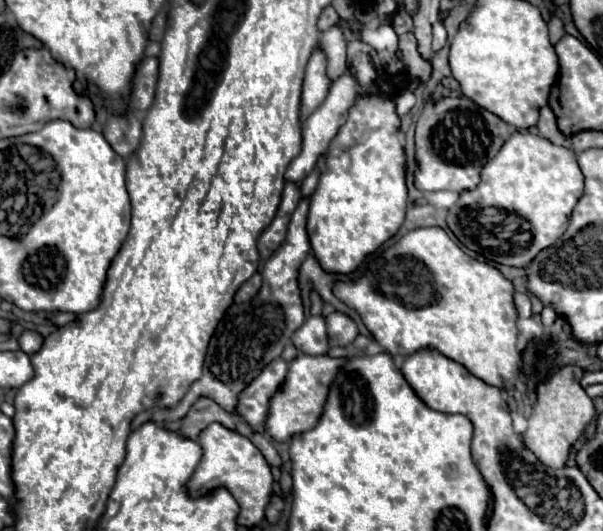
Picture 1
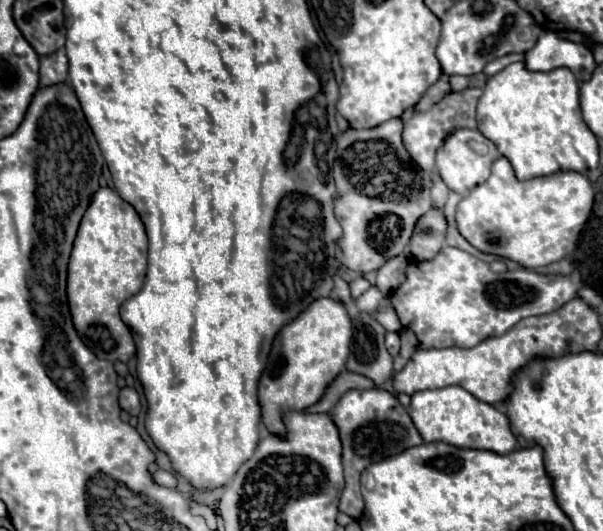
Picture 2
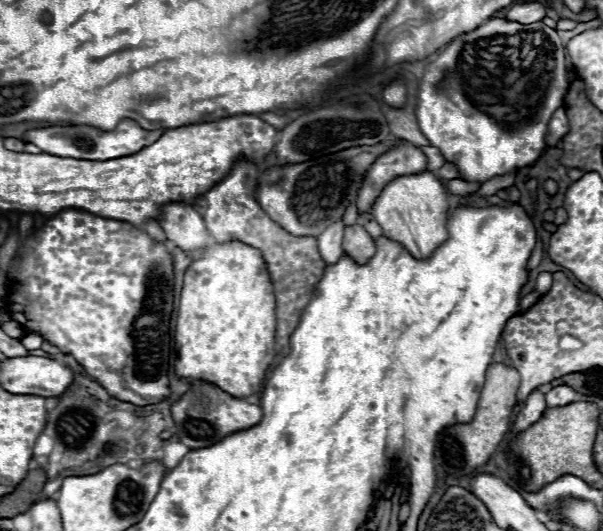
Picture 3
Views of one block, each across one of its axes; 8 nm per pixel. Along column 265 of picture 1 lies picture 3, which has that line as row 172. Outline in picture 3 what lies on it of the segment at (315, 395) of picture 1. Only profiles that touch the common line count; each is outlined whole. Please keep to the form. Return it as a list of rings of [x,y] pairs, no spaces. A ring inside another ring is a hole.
[[[432,172],[394,178],[384,186],[380,198],[372,206],[374,220],[382,226],[384,234],[390,240],[400,242],[416,260],[430,258],[430,254],[448,240],[448,212],[448,192]]]

